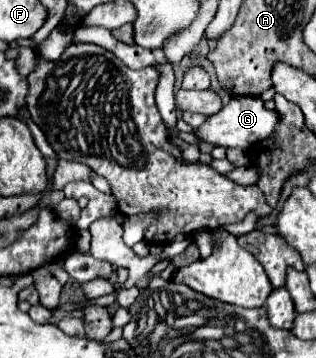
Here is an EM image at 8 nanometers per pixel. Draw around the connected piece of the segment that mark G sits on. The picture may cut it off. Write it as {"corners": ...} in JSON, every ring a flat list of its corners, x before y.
{"corners":[[232,98,218,114,210,116,200,128,196,128,196,134,214,146,224,146,224,148,250,148,252,144,268,138,280,122,280,114,276,110,268,110,260,98]]}

